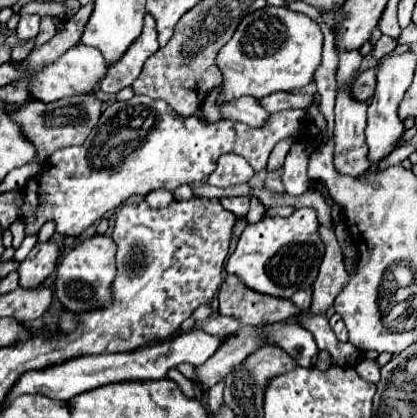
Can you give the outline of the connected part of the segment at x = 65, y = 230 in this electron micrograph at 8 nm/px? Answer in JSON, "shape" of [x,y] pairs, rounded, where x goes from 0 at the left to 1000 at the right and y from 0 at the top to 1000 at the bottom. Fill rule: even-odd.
{"shape":[[[319,230],[319,234],[305,239],[305,244],[276,239],[276,244],[266,244],[266,249],[252,254],[252,263],[247,263],[247,273],[242,273],[242,282],[237,282],[237,297],[218,311],[218,321],[209,325],[209,335],[204,335],[199,349],[170,349],[170,354],[137,359],[137,364],[122,368],[122,378],[108,388],[103,407],[65,435],[65,445],[55,450],[60,488],[55,488],[55,498],[50,498],[50,522],[55,522],[60,536],[65,536],[60,560],[89,560],[94,545],[98,545],[113,526],[127,526],[127,531],[137,531],[137,555],[146,555],[146,560],[156,560],[156,565],[189,565],[209,541],[218,541],[228,526],[247,522],[261,502],[281,498],[290,483],[300,483],[300,478],[305,478],[309,469],[319,469],[319,464],[348,469],[348,464],[357,464],[362,455],[376,455],[376,450],[396,450],[396,455],[410,455],[410,459],[415,459],[420,450],[429,450],[429,445],[439,445],[439,440],[463,440],[463,435],[492,431],[492,426],[516,407],[520,378],[525,378],[530,368],[549,368],[549,364],[573,368],[573,373],[583,373],[583,378],[602,392],[602,402],[607,402],[612,411],[635,407],[640,378],[645,378],[655,349],[659,349],[669,335],[731,340],[731,330],[736,330],[736,321],[741,321],[741,311],[736,311],[736,287],[731,287],[731,282],[736,282],[731,263],[722,263],[722,258],[698,258],[698,263],[674,263],[674,268],[650,273],[650,278],[640,282],[640,292],[635,292],[626,306],[597,306],[597,301],[588,301],[588,297],[578,297],[578,292],[559,292],[559,287],[540,287],[540,282],[525,287],[525,292],[487,292],[487,287],[477,287],[477,278],[448,278],[448,282],[439,282],[439,278],[424,278],[415,263],[386,268],[386,263],[381,263],[381,239],[367,239],[367,234],[357,234],[357,230]]]}

